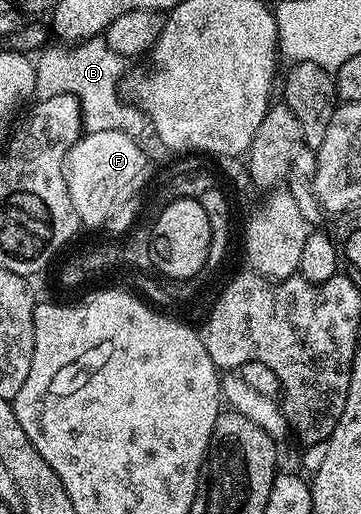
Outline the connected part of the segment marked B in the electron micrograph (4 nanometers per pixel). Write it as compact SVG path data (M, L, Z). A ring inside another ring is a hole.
M98 36L93 39L80 41L72 45L71 50L57 50L48 47L36 57L35 66L35 93L38 99L45 97L56 97L57 94L69 93L79 99L79 105L82 106L82 116L84 129L87 132L96 132L97 130L121 130L133 137L140 137L141 132L146 131L146 116L140 111L138 105L130 104L128 101L123 102L119 98L117 88L119 80L125 70L126 61L124 57L119 56L107 46L106 39Z

